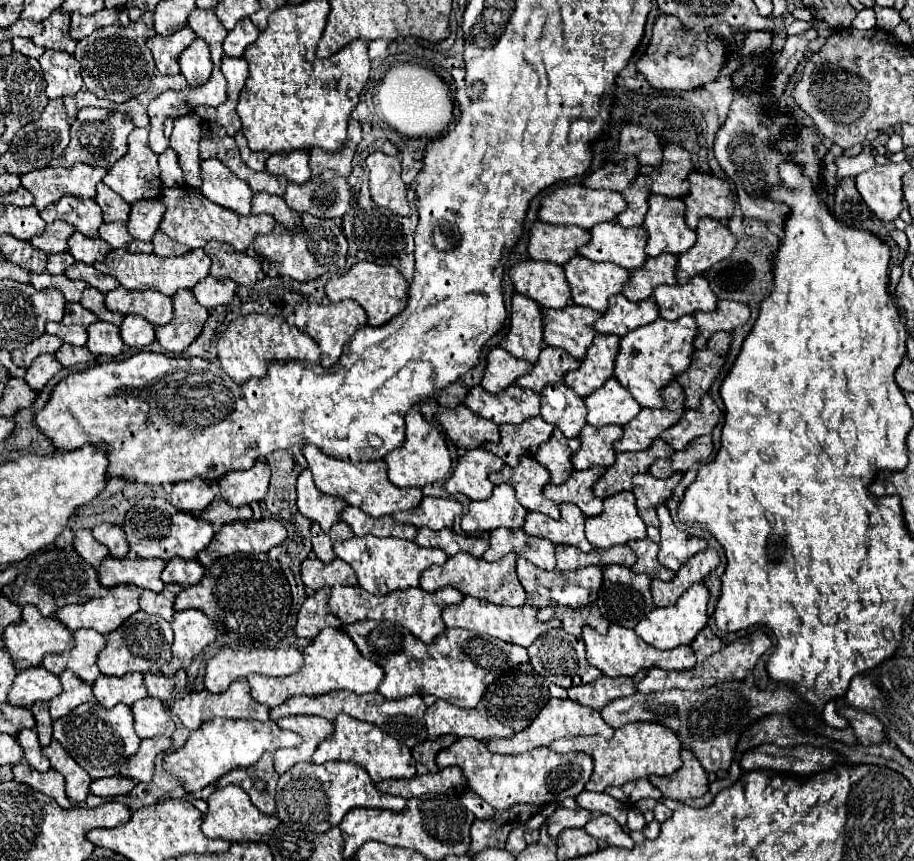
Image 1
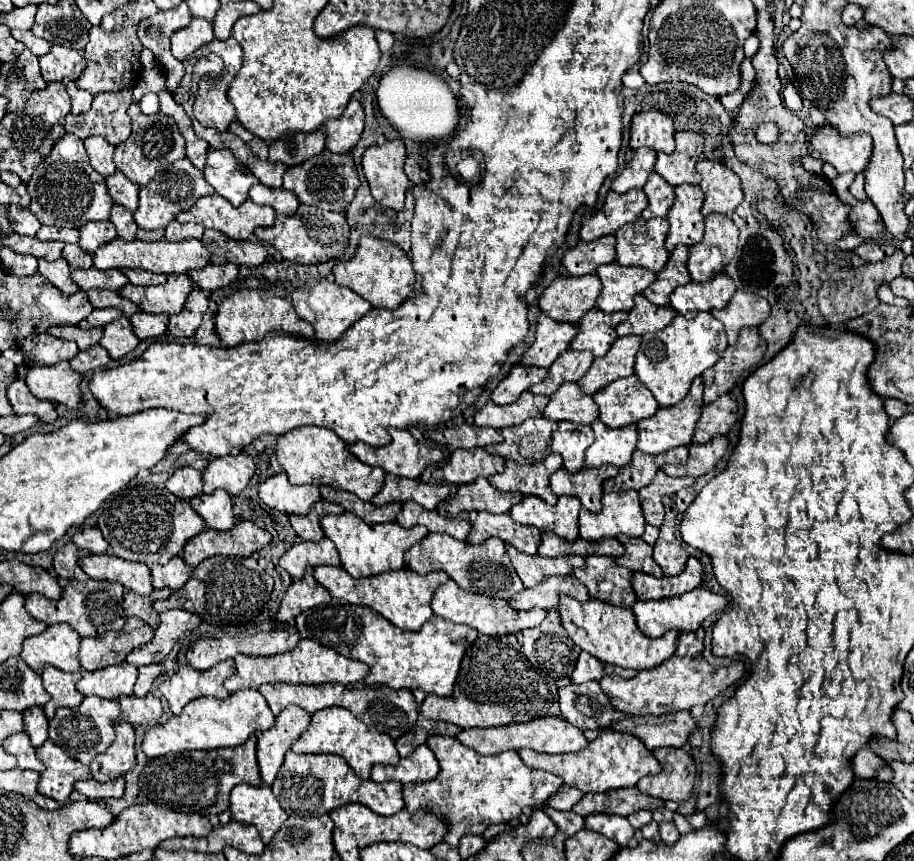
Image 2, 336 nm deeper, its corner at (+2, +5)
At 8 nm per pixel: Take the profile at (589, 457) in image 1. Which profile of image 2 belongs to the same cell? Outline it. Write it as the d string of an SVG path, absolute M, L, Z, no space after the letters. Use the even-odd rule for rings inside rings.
M597 419L591 425L591 429L595 433L595 443L585 451L587 467L601 467L601 465L625 467L631 461L631 453L637 445L635 425L611 429Z

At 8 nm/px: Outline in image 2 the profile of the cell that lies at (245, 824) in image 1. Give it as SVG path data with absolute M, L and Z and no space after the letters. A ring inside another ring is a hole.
M235 785L235 789L231 791L229 811L233 821L255 825L265 845L273 839L273 835L289 817L285 809L279 805L279 801L273 797L269 785Z

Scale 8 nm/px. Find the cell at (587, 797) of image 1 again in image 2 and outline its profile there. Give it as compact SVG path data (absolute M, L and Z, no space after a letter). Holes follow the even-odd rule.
M561 785L549 799L547 803L553 807L553 809L559 809L559 811L571 811L575 803L579 803L583 797L583 793L571 785Z

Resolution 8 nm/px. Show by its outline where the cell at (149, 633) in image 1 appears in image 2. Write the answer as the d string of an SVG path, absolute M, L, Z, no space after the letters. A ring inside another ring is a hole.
M131 617L125 621L125 627L121 631L83 639L79 651L81 667L87 671L97 671L109 665L119 665L133 649L147 645L151 637L153 629L145 621Z

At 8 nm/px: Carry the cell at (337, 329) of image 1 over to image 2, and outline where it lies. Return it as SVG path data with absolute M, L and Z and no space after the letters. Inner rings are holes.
M313 279L305 283L303 287L295 289L291 297L293 297L293 307L297 315L315 327L319 343L337 341L359 317L363 317L371 309L371 305L363 297L359 297L355 291L341 287L329 279Z

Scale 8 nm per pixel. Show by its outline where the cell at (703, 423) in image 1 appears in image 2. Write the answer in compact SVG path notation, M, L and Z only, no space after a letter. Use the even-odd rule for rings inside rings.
M723 395L717 401L703 405L691 443L699 445L707 443L715 435L727 435L727 431L735 421L737 421L737 403L729 395Z

